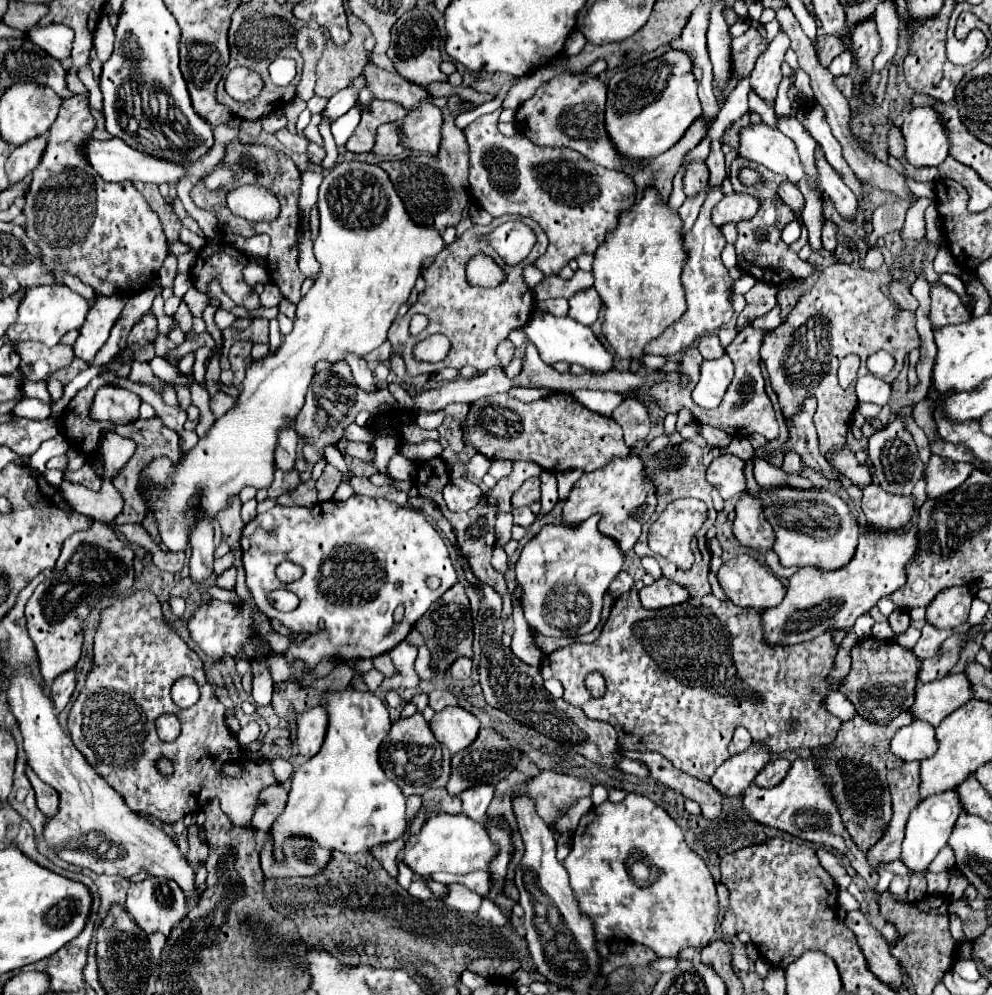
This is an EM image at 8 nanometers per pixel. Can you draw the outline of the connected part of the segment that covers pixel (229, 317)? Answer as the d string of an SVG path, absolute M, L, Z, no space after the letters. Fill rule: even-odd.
M219 309L214 317L215 324L221 331L229 328L236 319L232 313L222 309Z

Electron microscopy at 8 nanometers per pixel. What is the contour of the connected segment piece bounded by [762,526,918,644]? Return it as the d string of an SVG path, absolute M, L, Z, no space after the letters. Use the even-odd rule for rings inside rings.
M870 526L860 528L860 538L856 546L856 554L852 556L850 564L834 570L834 572L818 572L818 568L800 568L788 582L786 596L776 608L768 608L762 614L766 642L770 644L800 644L820 636L826 630L848 630L854 626L856 618L868 612L872 606L878 604L880 598L890 596L900 586L906 584L906 564L918 552L918 528L912 526L910 530L900 528L898 532L874 532Z

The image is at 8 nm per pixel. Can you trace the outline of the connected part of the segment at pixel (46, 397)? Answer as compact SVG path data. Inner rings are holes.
M24 380L22 382L22 388L24 388L24 394L30 396L30 398L38 398L46 404L50 404L50 392L46 388L46 382L30 382L30 380Z

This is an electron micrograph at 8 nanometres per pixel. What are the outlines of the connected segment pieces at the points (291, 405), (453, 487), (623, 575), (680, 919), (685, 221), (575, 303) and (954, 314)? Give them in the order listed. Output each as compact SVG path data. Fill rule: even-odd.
M346 160L336 164L320 186L318 196L318 212L320 212L320 234L314 242L314 254L320 262L320 278L314 282L310 292L298 302L294 330L282 340L282 346L276 354L268 354L260 362L250 362L246 368L246 378L242 382L242 392L238 396L236 406L226 412L226 416L218 418L206 438L198 440L198 444L186 452L178 464L172 464L168 458L154 460L144 476L152 476L152 484L146 486L162 486L166 492L150 494L150 510L156 512L160 538L172 552L180 552L188 544L188 528L192 516L182 520L182 512L188 510L188 498L200 492L200 508L214 518L218 510L226 506L230 496L238 494L244 486L268 488L272 482L272 464L274 464L274 448L276 448L276 432L286 426L288 418L296 418L298 410L304 404L306 388L314 376L312 366L318 360L344 360L348 352L364 356L378 348L386 340L386 332L392 320L398 314L398 308L406 304L410 292L414 290L414 282L422 276L422 264L426 258L436 258L442 250L444 242L436 228L414 224L410 216L406 216L406 208L398 198L388 174L368 162Z
M452 478L446 488L444 488L444 500L446 500L446 506L452 510L452 512L468 512L472 510L480 498L482 498L482 490L480 486L476 486L474 482L470 480L464 480L464 478Z
M620 572L616 578L614 578L614 582L610 584L610 594L612 594L612 598L616 598L616 596L620 596L622 592L626 592L628 588L632 588L634 586L634 578L628 574L628 572Z
M626 794L620 804L604 802L582 816L572 836L572 852L562 862L570 874L570 886L580 908L594 920L598 942L638 942L648 946L660 958L678 958L684 948L702 948L714 938L718 920L716 882L706 862L684 842L682 830L668 812L642 794ZM646 862L656 874L648 888L640 888L630 878L630 864Z
M704 190L698 198L686 200L686 202L682 204L682 208L678 210L680 220L682 220L682 234L686 234L686 232L692 228L696 216L698 216L698 210L700 210L700 206L702 206L702 202L704 202L704 198L706 198L706 190Z
M582 290L570 298L570 318L580 324L594 324L600 312L600 296L596 290Z
M942 282L930 284L932 294L932 308L930 308L930 322L936 328L942 328L946 324L960 324L972 318L970 310L962 304L960 296L948 288Z

